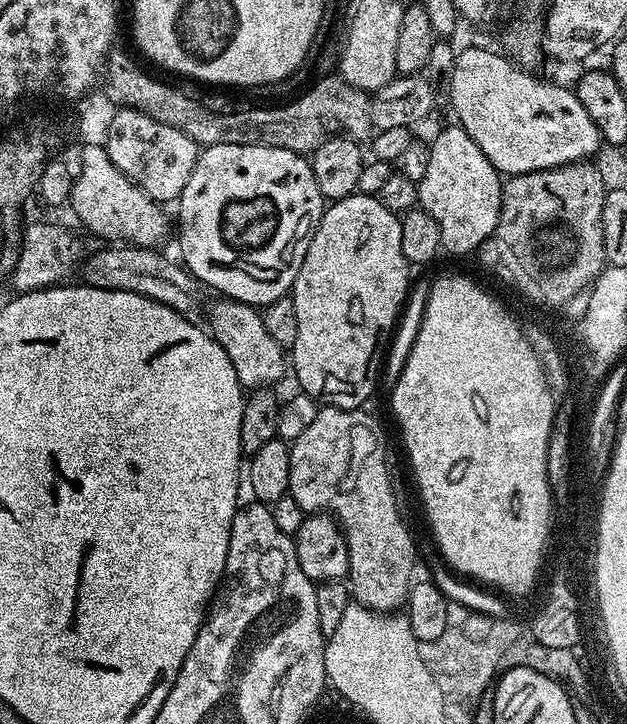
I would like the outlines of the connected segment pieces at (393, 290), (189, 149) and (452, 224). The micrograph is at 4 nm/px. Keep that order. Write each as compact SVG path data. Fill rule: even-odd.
M353 194L341 200L331 201L325 207L320 216L318 226L312 231L310 246L306 250L306 258L298 270L296 280L292 283L291 298L294 302L294 310L298 314L298 338L294 338L290 349L290 372L296 375L296 380L300 383L299 391L305 396L312 397L313 400L324 406L334 408L358 408L363 409L364 404L372 396L372 391L376 388L376 375L382 372L382 361L386 356L386 349L393 338L394 329L401 317L401 311L405 306L405 301L409 297L410 279L408 280L410 265L408 259L402 254L402 226L400 216L392 212L376 196L365 196L363 194Z
M137 108L115 109L103 145L118 171L157 202L179 201L186 182L190 182L198 155L198 145L182 130L158 122Z
M451 127L442 129L430 140L430 162L426 162L426 174L418 182L418 204L438 222L443 251L464 256L467 252L468 255L475 253L482 240L495 233L500 217L502 176L464 128Z

